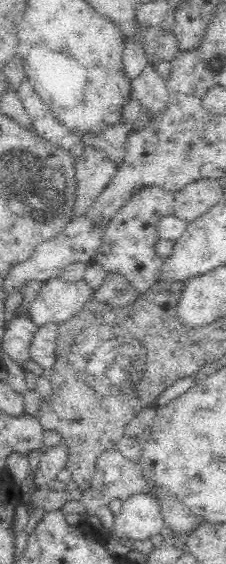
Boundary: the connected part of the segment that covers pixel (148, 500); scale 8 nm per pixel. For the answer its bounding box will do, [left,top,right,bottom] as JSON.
[109,493,164,541]

